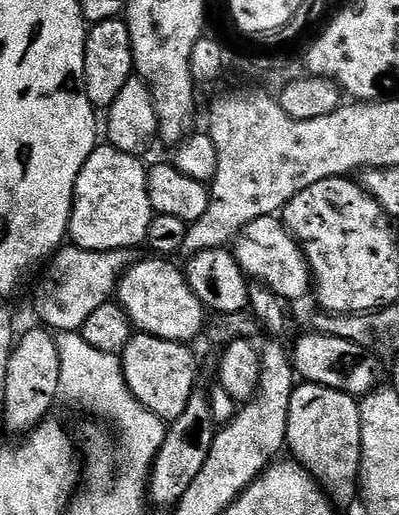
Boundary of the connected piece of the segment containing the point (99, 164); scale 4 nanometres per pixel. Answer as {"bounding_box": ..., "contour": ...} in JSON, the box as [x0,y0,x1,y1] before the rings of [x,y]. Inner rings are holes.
{"bounding_box":[68,145,155,251],"contour":[[[99,145],[87,157],[73,190],[68,234],[72,246],[88,251],[128,251],[150,238],[155,214],[148,197],[147,167],[141,161],[108,145]]]}

